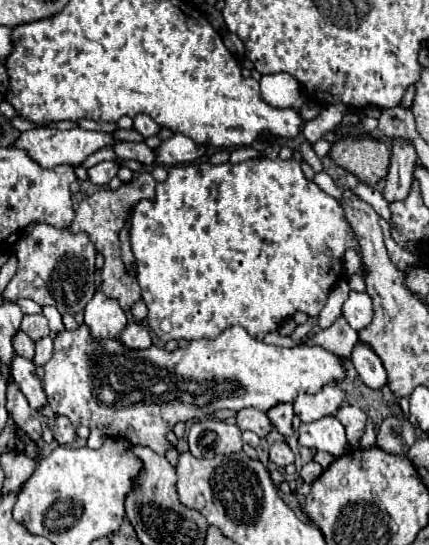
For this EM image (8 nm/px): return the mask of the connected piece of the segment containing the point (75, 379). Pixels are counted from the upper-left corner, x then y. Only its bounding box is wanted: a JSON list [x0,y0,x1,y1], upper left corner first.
[43,325,345,455]

